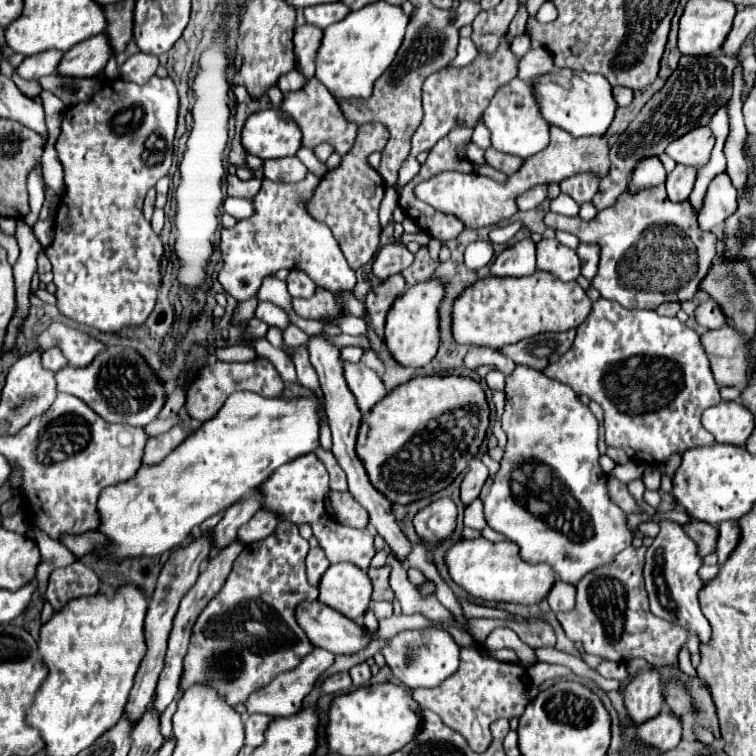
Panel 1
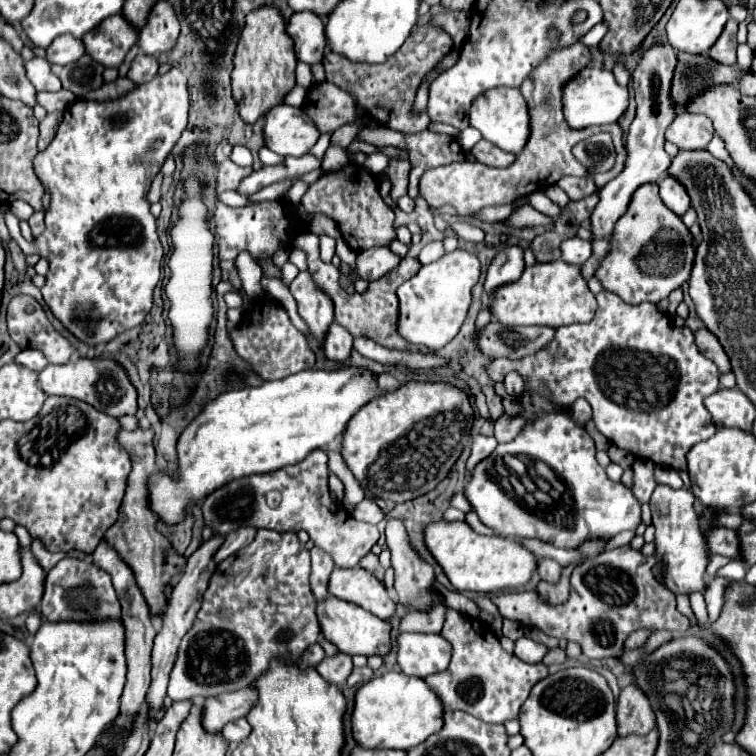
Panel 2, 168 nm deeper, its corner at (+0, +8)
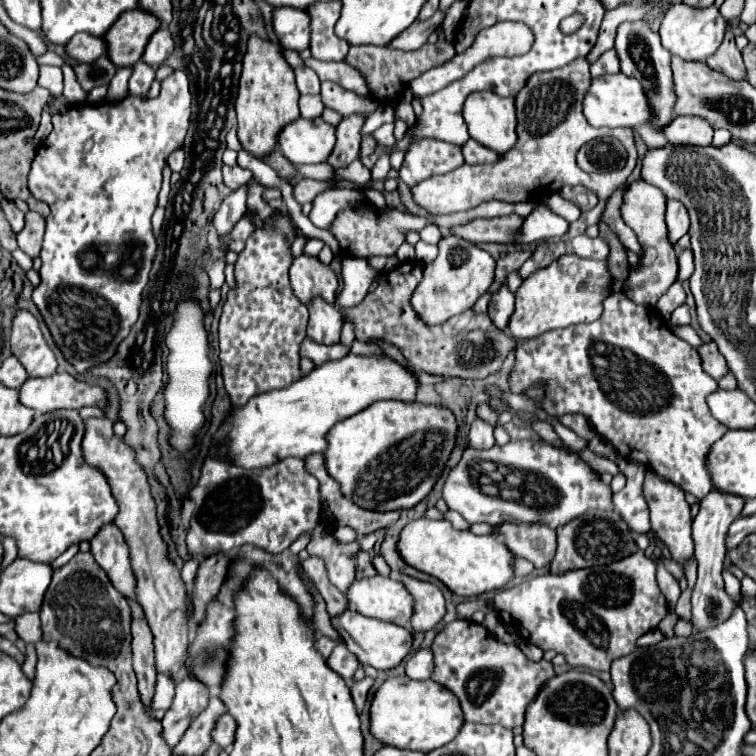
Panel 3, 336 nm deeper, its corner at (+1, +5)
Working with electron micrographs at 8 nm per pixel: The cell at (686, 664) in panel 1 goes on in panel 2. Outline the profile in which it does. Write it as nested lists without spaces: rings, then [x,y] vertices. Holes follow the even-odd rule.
[[[679,594],[676,596],[677,609],[690,621],[690,626],[693,627],[697,624],[697,619],[691,609],[688,595]]]

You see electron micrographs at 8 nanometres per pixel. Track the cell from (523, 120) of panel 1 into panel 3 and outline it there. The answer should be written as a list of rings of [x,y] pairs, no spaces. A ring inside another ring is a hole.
[[[472,92],[464,102],[464,120],[470,138],[492,148],[498,154],[516,144],[516,108],[514,98],[502,98],[496,92]]]

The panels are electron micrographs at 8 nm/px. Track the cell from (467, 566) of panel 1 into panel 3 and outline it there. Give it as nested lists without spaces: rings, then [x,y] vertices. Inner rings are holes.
[[[420,518],[404,526],[398,544],[400,556],[414,568],[432,574],[444,582],[454,594],[464,598],[480,596],[490,590],[504,588],[514,576],[514,556],[498,536],[476,536],[470,530],[456,530],[448,520]]]

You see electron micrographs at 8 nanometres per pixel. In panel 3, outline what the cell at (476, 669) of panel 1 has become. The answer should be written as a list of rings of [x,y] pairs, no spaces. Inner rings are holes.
[[[454,620],[446,624],[444,630],[436,634],[432,642],[432,652],[434,652],[434,664],[436,664],[432,672],[432,680],[440,682],[444,688],[450,688],[450,692],[462,704],[464,718],[476,724],[500,724],[504,728],[522,726],[526,706],[536,698],[542,684],[554,676],[554,668],[550,662],[528,660],[520,648],[516,648],[514,644],[498,642],[482,624],[476,624],[470,620]]]

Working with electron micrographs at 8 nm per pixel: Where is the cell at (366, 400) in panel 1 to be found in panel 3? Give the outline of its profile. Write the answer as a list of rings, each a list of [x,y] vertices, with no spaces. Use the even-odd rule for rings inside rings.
[[[314,300],[308,304],[310,322],[308,322],[308,338],[320,344],[338,344],[342,332],[342,316],[340,312],[326,304],[324,300]]]

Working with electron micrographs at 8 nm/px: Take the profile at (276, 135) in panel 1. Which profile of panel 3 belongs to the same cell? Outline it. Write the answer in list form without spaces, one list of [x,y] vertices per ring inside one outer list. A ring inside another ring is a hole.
[[[298,118],[290,124],[286,124],[280,134],[278,134],[278,148],[280,152],[292,162],[292,164],[320,164],[328,158],[336,136],[334,136],[334,126],[326,124],[322,118]]]

